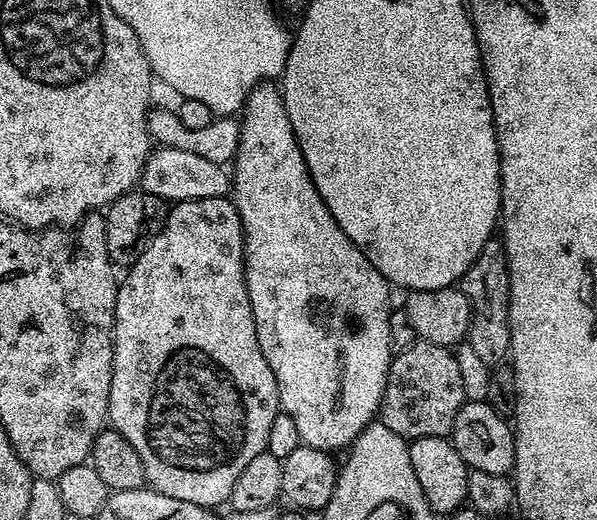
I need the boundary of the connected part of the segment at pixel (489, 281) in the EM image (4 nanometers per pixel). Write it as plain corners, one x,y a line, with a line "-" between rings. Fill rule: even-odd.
493,238
482,246
482,254
474,258
470,270
460,279
458,285
460,291
466,294
466,298
472,307
472,324
468,328
466,343
474,346
478,358
486,362
489,366
500,366
509,359
510,356
510,278
508,277
508,259
504,253
504,245
499,239

